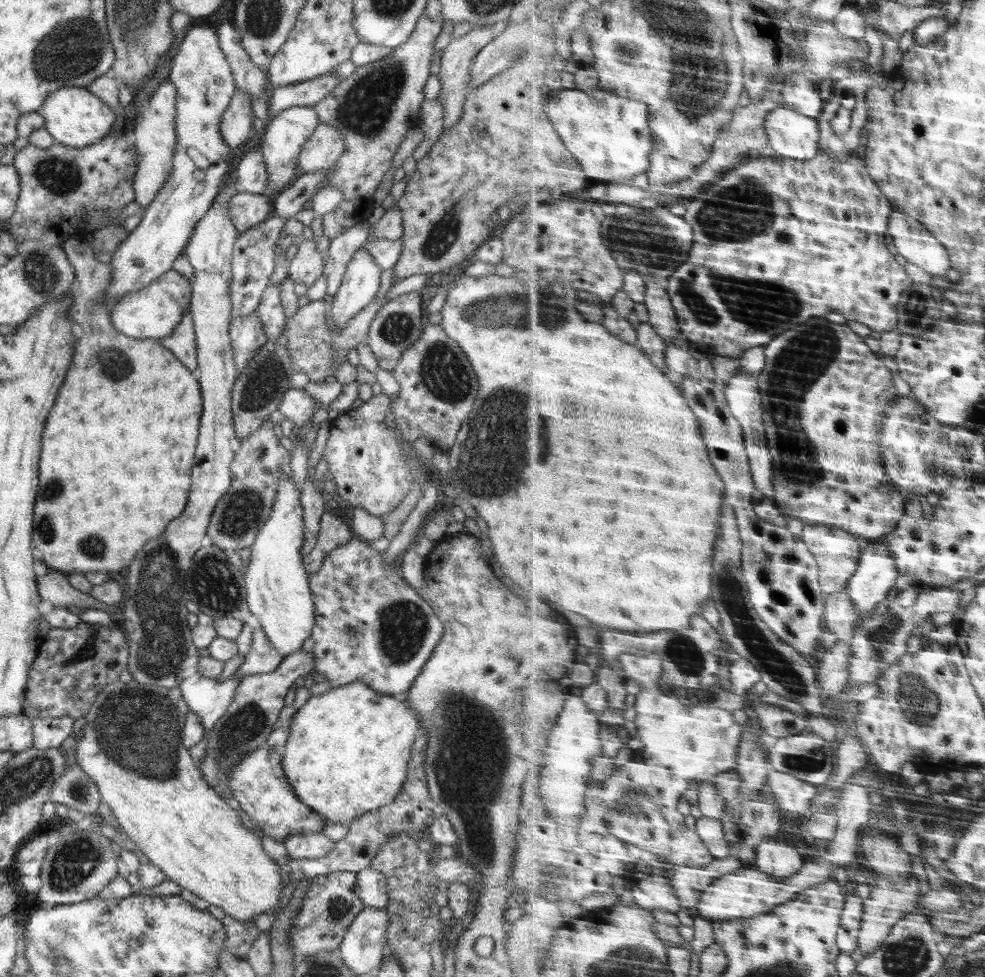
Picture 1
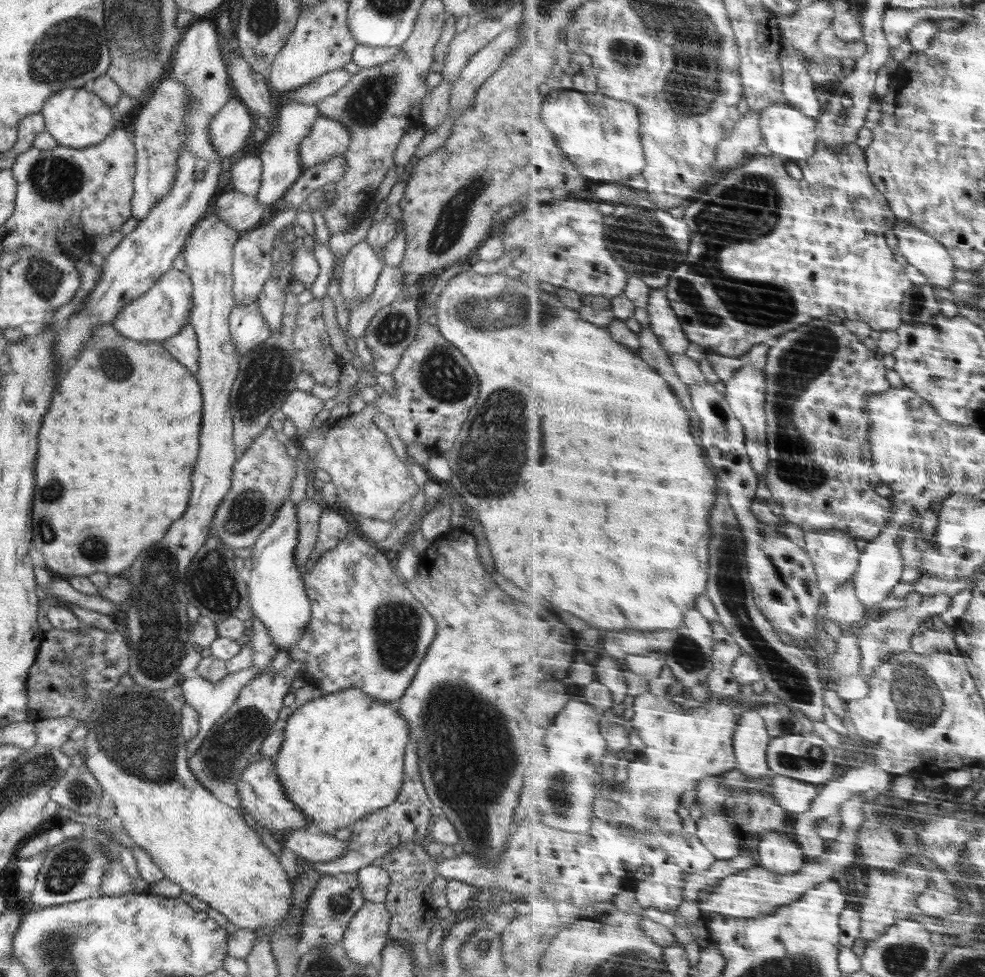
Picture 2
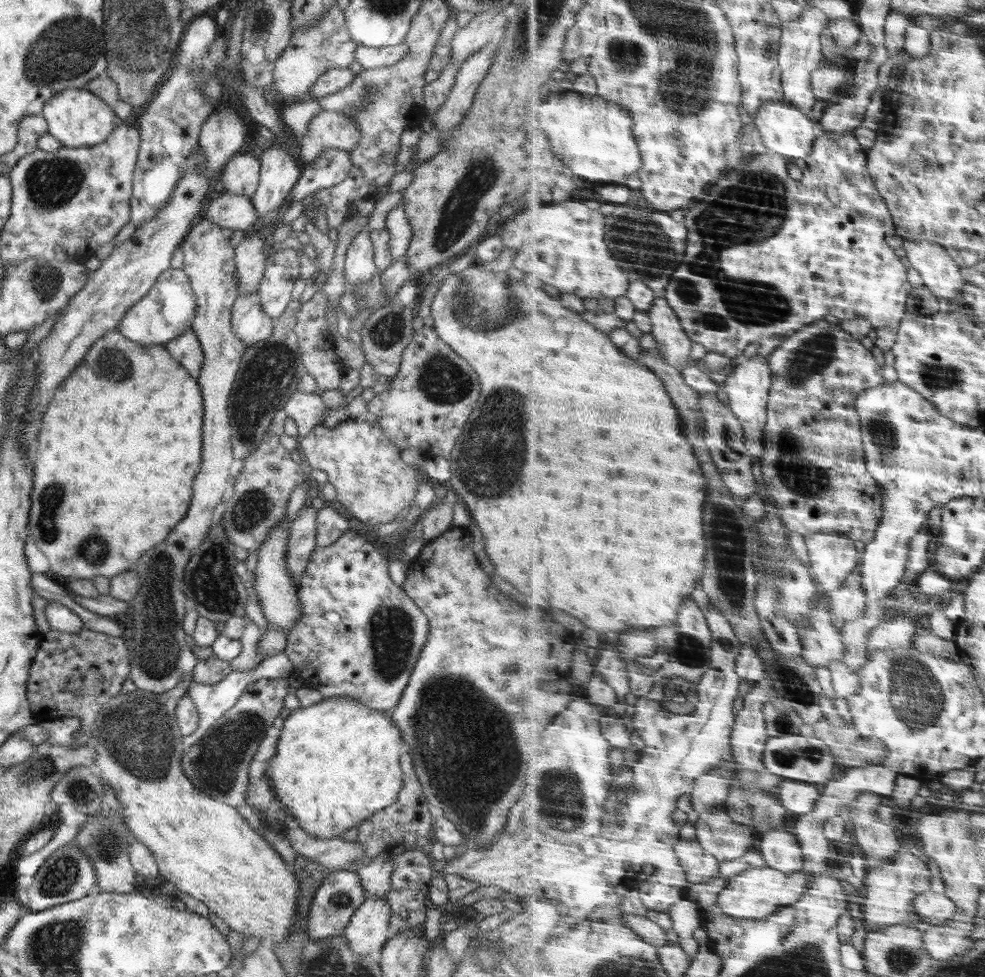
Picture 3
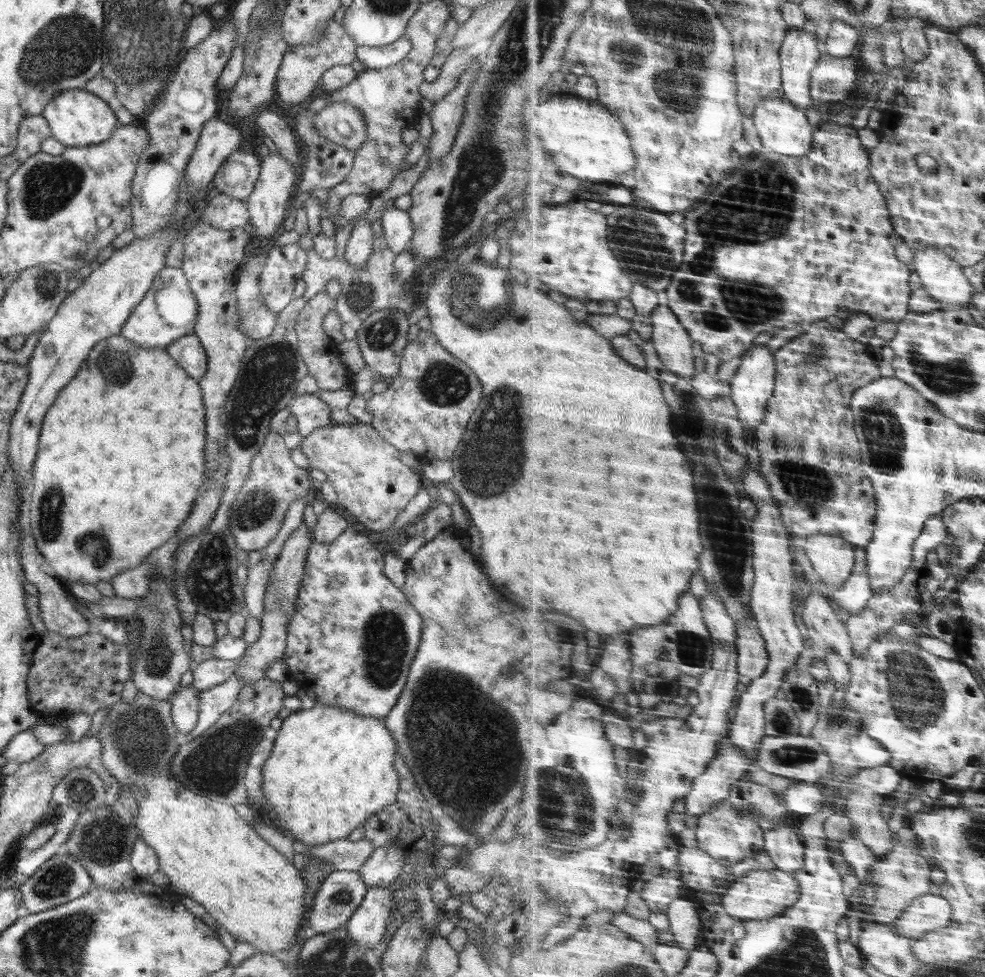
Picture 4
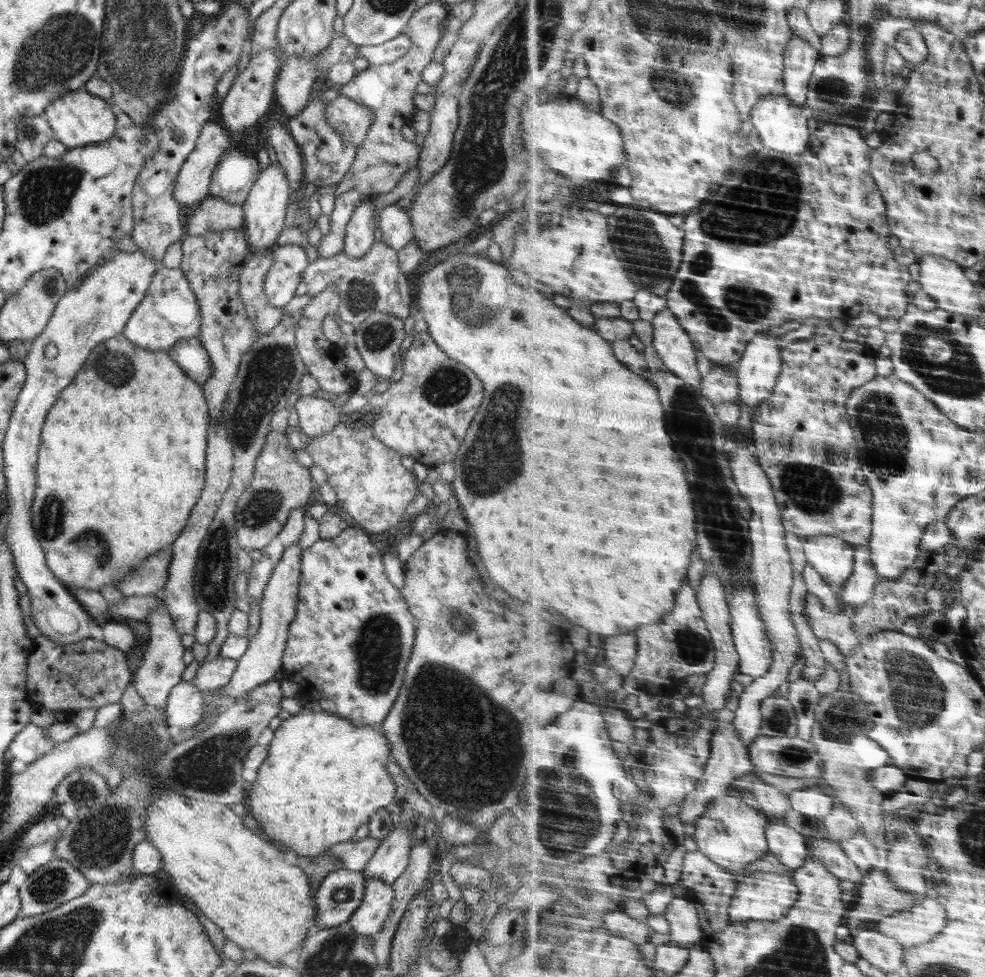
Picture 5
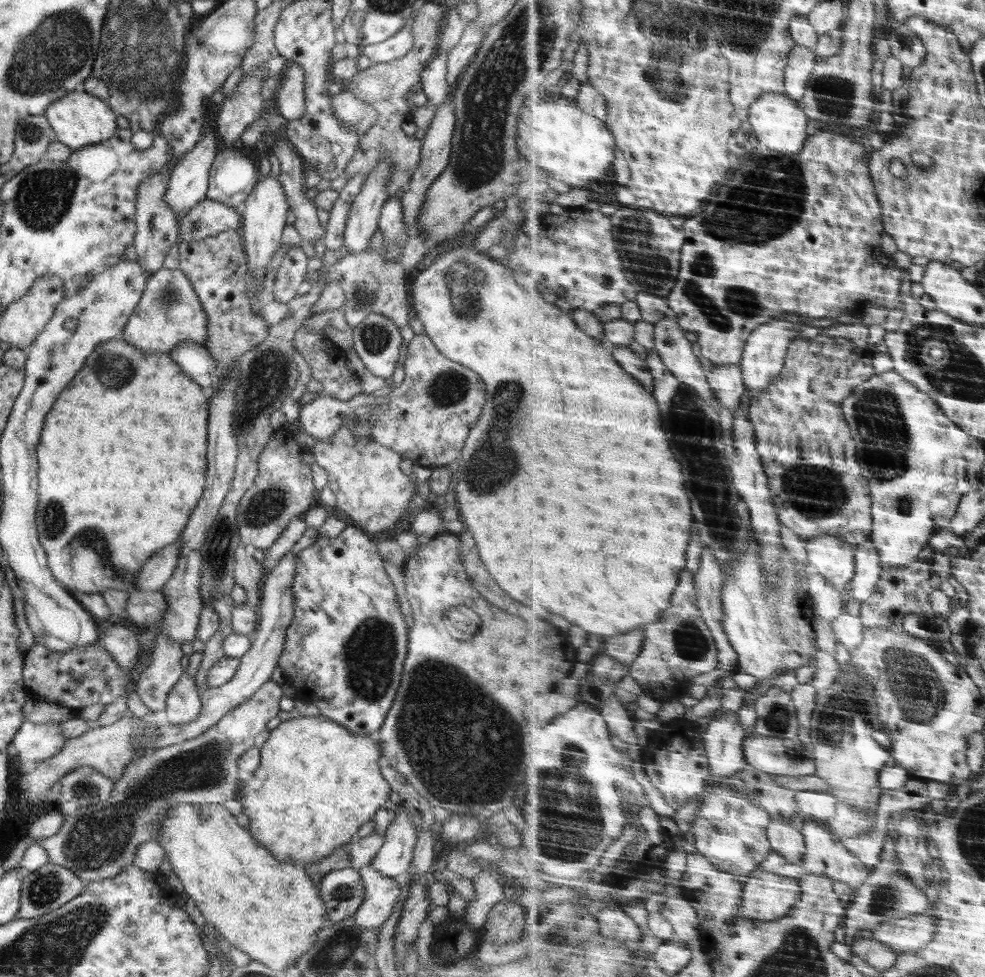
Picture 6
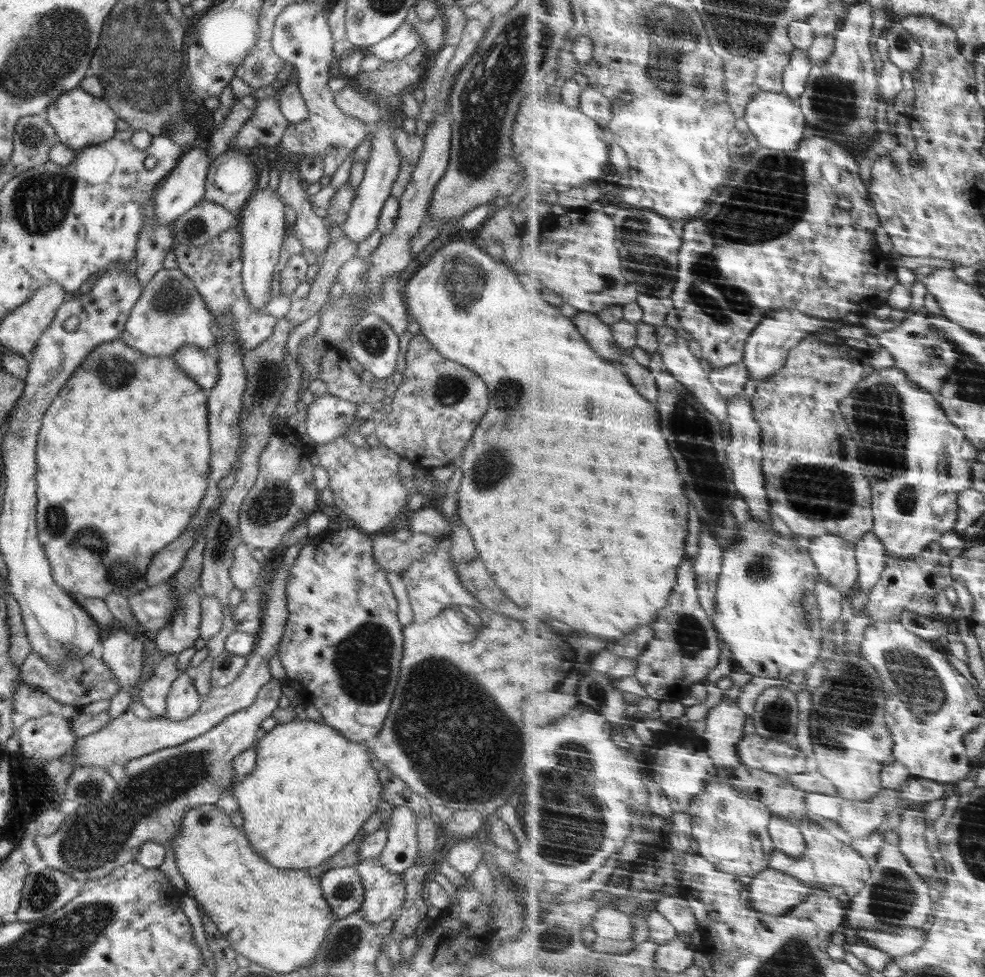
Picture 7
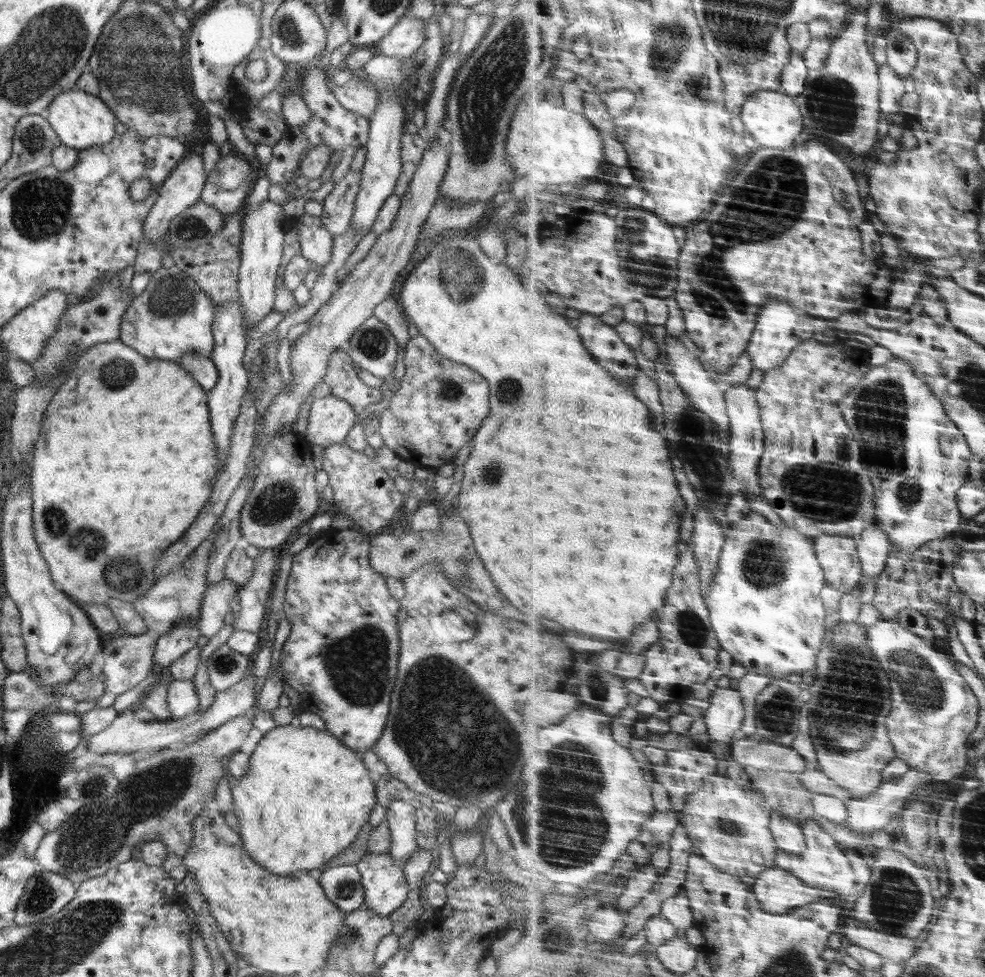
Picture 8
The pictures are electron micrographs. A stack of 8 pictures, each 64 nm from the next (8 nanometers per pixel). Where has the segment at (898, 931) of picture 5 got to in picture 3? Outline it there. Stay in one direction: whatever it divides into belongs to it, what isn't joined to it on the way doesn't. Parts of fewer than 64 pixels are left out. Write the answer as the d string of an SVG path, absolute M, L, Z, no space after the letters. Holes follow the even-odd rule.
M930 892L922 894L916 900L916 912L922 916L925 922L935 924L936 928L940 928L942 924L946 924L950 918L954 918L958 906L947 894L936 894Z

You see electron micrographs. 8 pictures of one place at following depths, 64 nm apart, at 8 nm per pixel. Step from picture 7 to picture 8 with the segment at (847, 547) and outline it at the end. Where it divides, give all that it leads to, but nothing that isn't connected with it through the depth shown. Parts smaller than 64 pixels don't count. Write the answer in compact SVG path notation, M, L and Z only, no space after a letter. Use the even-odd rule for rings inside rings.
M842 535L816 538L817 553L825 569L827 583L845 594L853 593L852 590L864 583L865 568L858 544L857 538Z

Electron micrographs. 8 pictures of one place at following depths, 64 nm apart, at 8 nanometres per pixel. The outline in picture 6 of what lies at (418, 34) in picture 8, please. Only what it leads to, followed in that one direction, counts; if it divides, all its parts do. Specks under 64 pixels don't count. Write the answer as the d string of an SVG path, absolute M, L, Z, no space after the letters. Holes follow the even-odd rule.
M411 26L402 27L389 39L378 44L369 44L361 47L361 54L376 63L392 62L402 58L415 43L415 38Z

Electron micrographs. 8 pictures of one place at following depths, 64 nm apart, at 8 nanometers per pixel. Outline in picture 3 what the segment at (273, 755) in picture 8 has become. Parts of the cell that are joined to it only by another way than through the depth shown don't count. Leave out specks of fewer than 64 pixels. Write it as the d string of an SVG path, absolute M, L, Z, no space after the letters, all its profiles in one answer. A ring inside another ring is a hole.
M327 698L322 699L318 703L308 707L299 707L292 710L290 716L284 722L284 728L277 742L277 747L270 760L268 768L265 770L267 777L270 779L273 791L279 803L285 808L285 814L291 816L291 824L300 827L308 834L313 834L315 838L334 838L341 837L344 831L356 827L358 824L364 822L369 816L375 814L377 810L393 805L398 798L398 793L402 788L403 772L400 768L399 758L404 751L402 733L398 727L394 725L394 721L390 719L389 713L386 710L374 710L362 704L357 698Z

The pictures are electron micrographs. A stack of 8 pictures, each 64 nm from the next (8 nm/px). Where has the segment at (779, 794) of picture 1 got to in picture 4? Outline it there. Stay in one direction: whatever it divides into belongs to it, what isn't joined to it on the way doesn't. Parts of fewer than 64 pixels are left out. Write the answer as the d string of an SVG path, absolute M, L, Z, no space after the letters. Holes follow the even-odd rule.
M799 781L793 784L786 793L783 794L786 799L790 812L800 812L806 816L818 814L824 810L827 804L824 792L816 786L816 783Z

